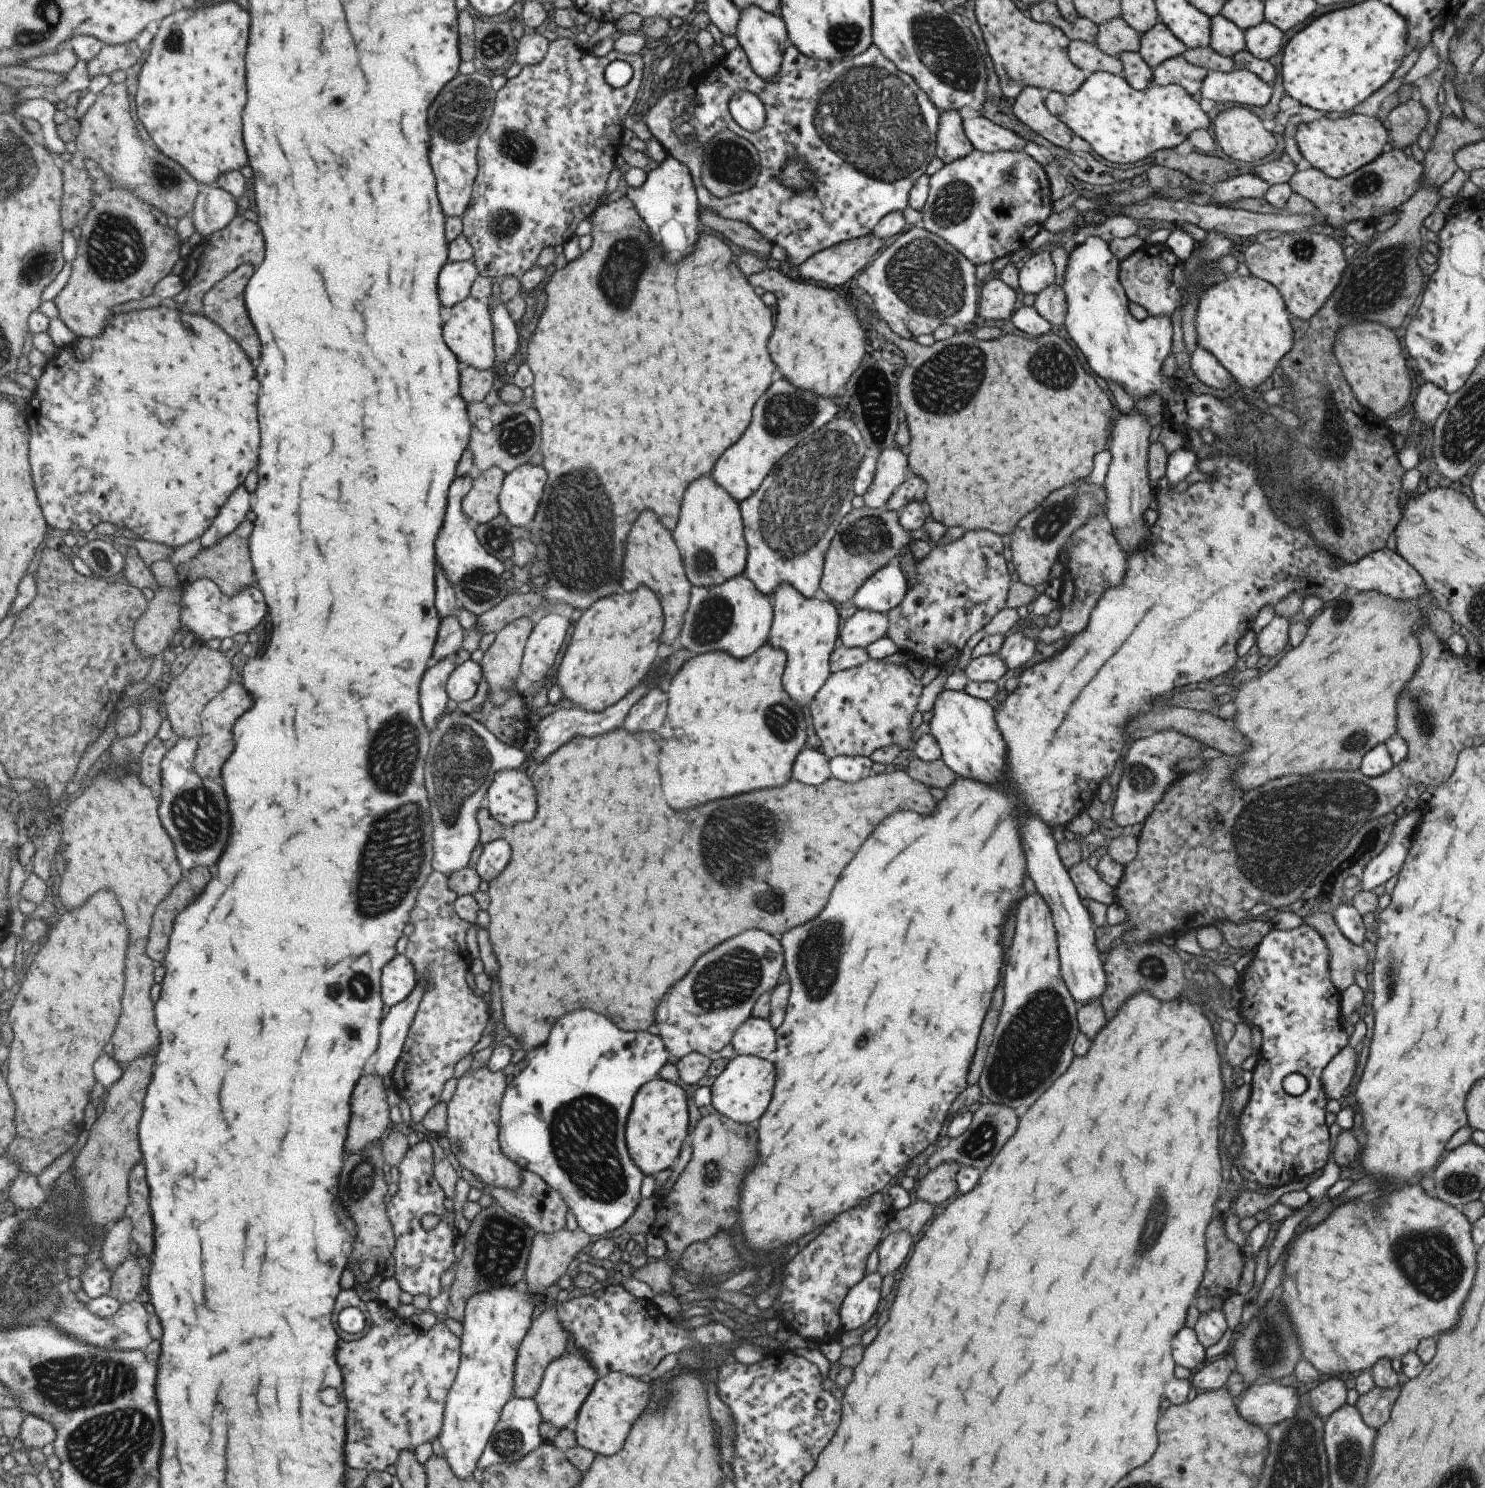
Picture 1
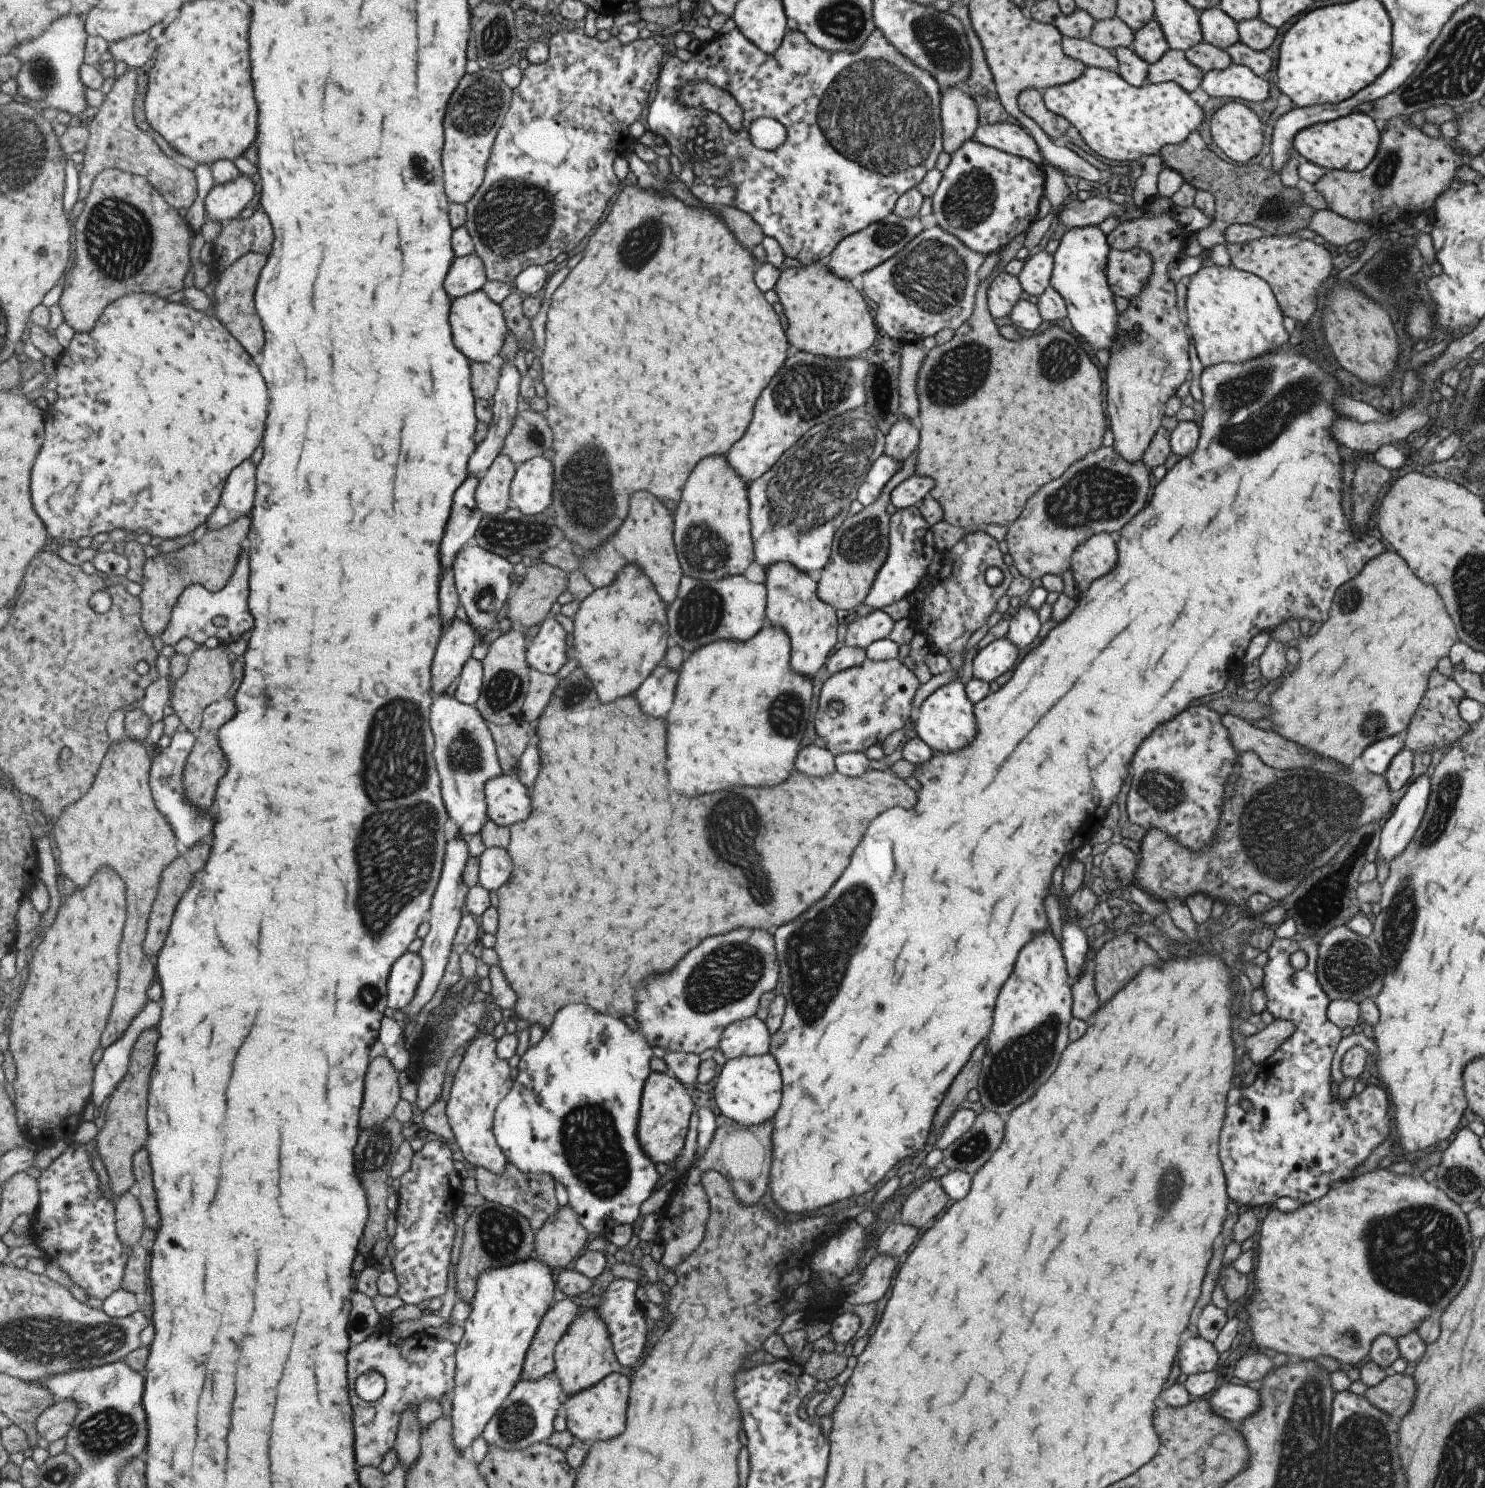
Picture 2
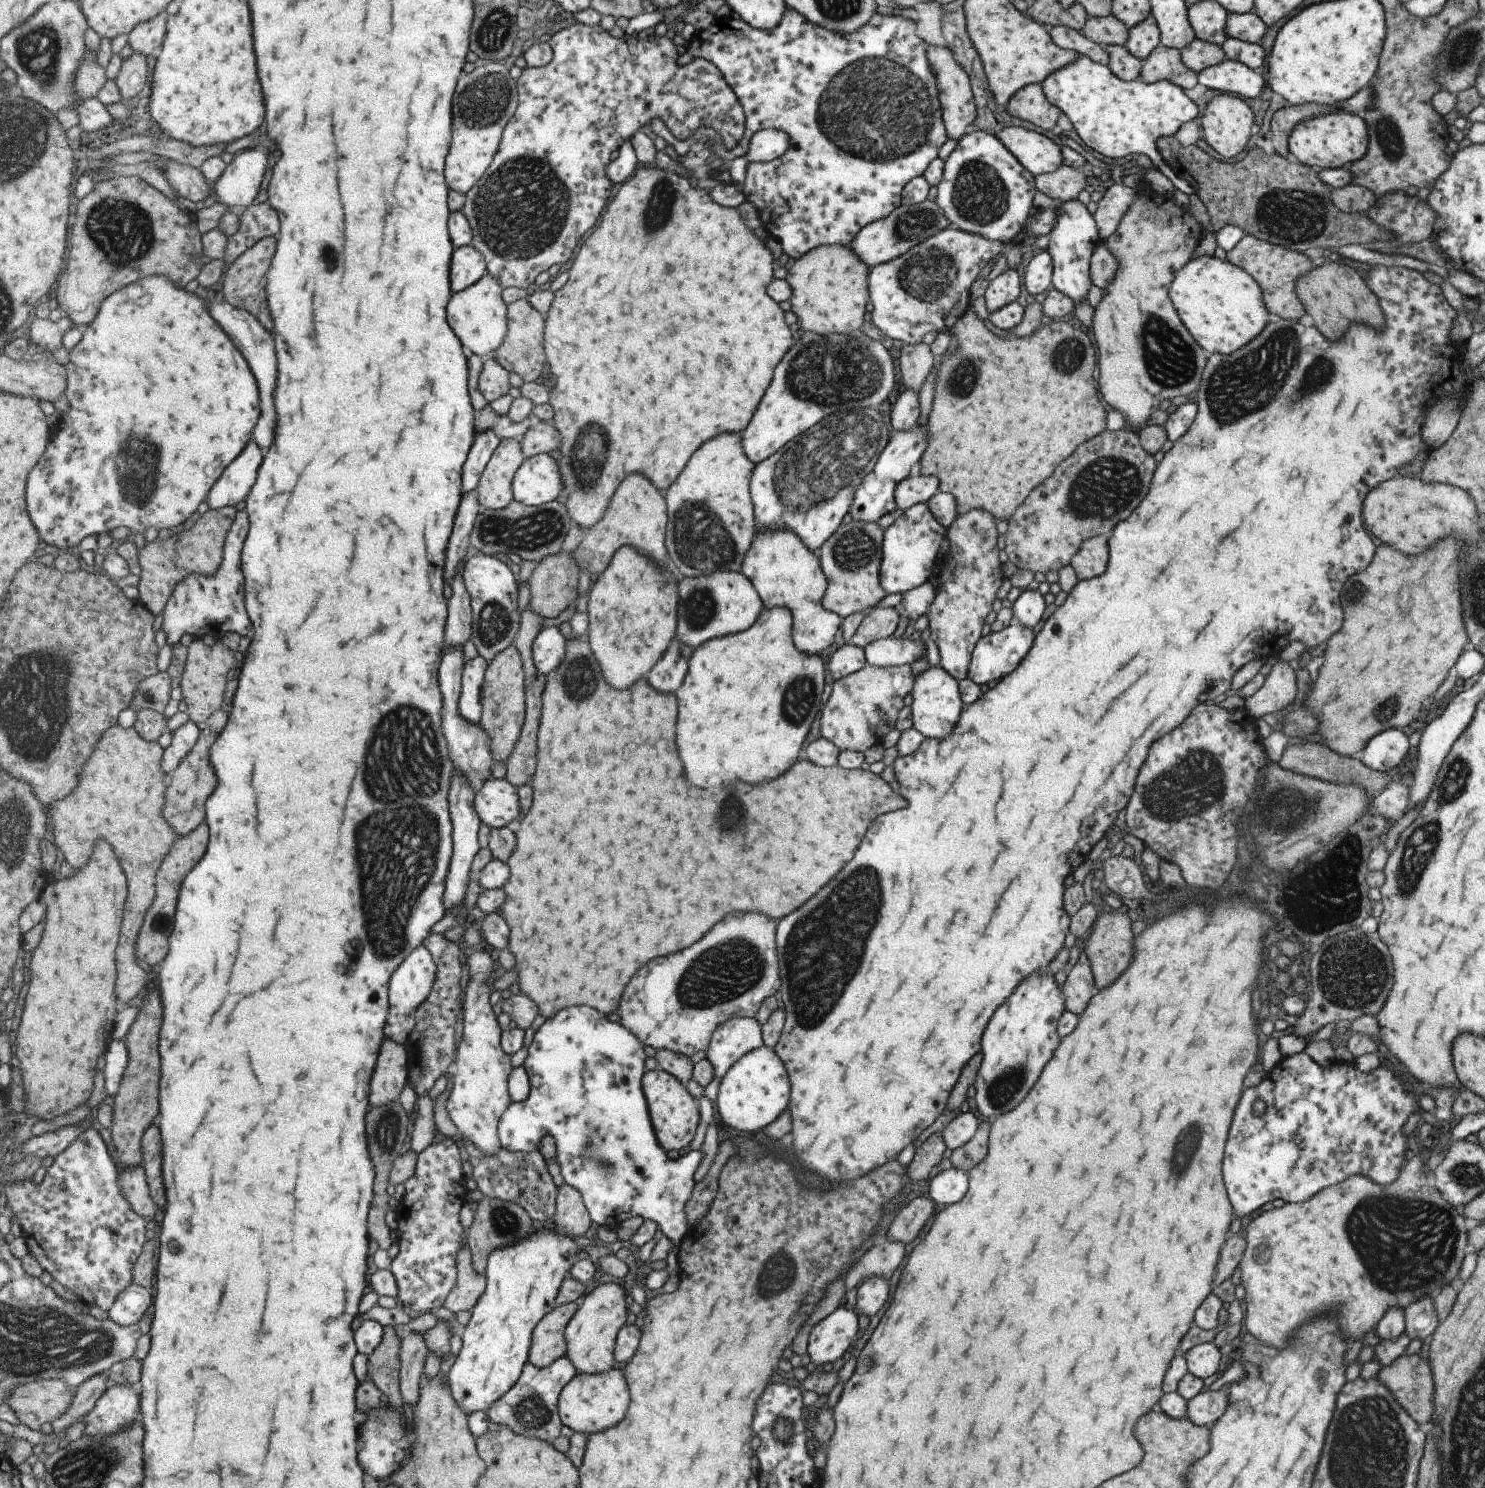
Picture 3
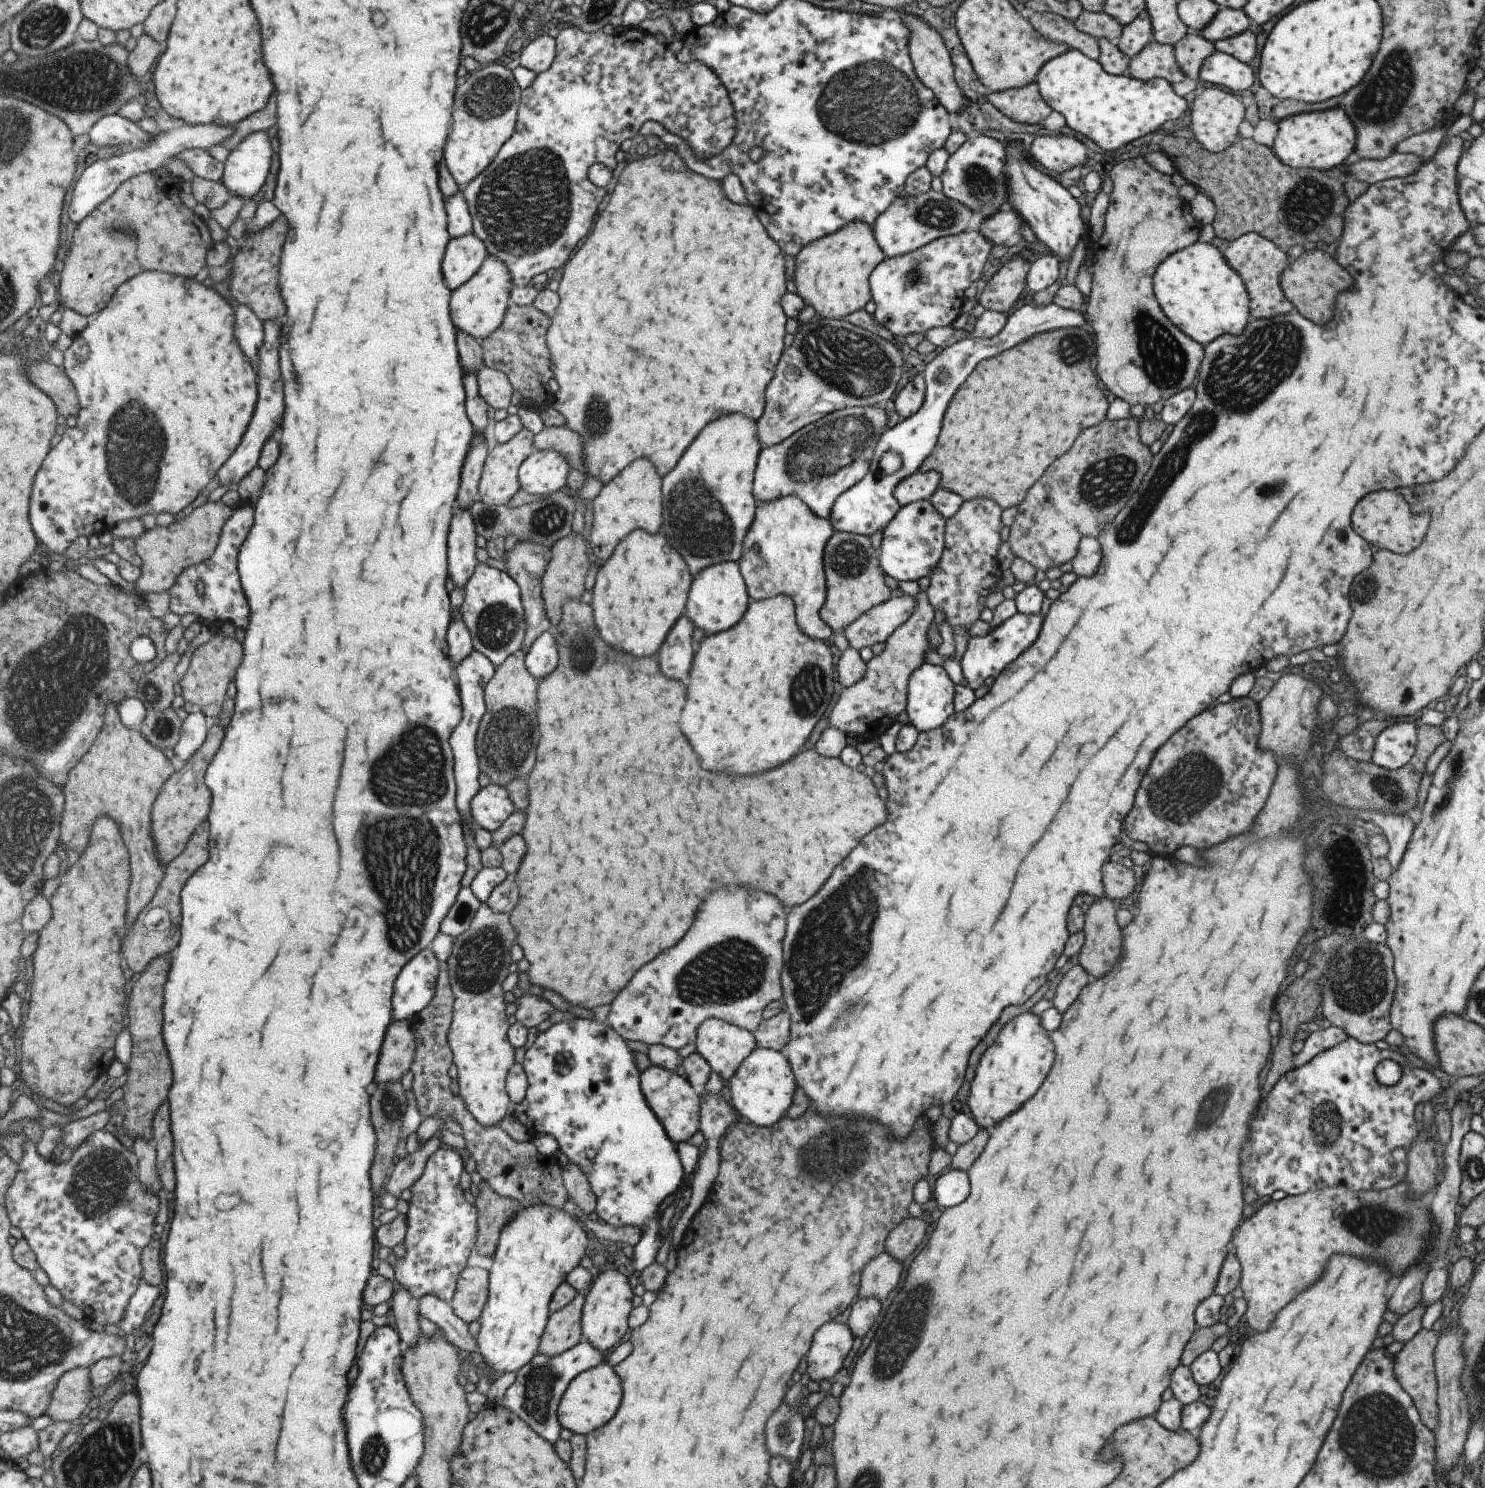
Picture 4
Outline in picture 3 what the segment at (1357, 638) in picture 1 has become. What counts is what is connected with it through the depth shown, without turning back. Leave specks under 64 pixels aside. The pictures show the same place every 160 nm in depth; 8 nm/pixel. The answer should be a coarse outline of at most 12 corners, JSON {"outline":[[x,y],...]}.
{"outline":[[1453,536],[1347,578],[1307,696],[1352,758],[1468,641]]}

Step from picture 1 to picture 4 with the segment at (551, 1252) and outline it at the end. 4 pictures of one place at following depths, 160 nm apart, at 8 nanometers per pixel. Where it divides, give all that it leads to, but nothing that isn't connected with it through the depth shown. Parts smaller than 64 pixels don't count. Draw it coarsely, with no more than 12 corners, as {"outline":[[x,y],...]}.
{"outline":[[568,1161],[562,1175],[569,1197],[584,1213],[597,1198],[587,1173]]}

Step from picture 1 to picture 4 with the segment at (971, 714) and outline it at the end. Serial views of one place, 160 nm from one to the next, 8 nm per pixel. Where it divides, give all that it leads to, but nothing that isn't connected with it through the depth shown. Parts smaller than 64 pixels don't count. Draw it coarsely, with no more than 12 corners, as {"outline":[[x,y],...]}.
{"outline":[[921,663],[906,682],[909,724],[938,728],[954,712],[955,685]]}

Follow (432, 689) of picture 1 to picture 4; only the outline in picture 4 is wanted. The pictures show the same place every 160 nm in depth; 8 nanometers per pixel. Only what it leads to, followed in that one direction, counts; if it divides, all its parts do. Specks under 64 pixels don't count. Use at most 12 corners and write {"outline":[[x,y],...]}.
{"outline":[[459,509],[451,524],[449,556],[455,586],[466,587],[480,563],[476,520]]}

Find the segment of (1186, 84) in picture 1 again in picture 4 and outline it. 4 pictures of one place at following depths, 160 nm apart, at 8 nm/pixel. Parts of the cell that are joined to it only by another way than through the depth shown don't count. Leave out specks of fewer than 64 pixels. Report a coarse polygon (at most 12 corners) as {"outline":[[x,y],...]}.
{"outline":[[1149,41],[1125,74],[1169,84],[1185,77],[1172,45]]}

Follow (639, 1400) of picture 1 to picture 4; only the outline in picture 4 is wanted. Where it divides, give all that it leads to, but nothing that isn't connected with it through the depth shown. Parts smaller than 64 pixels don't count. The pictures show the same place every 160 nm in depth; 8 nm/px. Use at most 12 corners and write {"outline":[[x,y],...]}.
{"outline":[[603,1362],[570,1382],[562,1427],[589,1435],[611,1420],[621,1385]]}

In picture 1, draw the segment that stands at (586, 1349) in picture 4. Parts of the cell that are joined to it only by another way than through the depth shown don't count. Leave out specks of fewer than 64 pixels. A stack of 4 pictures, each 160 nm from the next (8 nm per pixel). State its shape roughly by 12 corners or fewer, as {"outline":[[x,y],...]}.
{"outline":[[535,1397],[511,1399],[479,1469],[517,1462],[545,1442]]}

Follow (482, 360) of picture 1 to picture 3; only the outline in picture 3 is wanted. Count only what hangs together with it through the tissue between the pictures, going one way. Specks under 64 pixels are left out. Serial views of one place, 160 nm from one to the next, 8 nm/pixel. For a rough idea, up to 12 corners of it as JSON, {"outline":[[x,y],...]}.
{"outline":[[487,272],[451,298],[451,328],[486,359],[504,343],[510,311]]}

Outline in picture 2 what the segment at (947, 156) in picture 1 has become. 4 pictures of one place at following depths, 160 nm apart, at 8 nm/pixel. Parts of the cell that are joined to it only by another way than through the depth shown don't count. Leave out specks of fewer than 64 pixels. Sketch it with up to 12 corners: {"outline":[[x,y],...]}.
{"outline":[[962,85],[940,95],[942,150],[974,136],[978,108]]}

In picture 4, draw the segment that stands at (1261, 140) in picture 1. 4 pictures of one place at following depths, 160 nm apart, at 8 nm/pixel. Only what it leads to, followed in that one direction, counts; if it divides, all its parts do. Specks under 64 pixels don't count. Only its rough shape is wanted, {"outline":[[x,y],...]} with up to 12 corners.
{"outline":[[1207,86],[1191,100],[1187,124],[1205,151],[1238,138],[1239,96]]}

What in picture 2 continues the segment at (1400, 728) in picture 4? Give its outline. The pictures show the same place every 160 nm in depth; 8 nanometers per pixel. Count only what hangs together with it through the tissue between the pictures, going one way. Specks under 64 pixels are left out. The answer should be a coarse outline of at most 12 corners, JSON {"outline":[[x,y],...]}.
{"outline":[[1395,735],[1372,742],[1360,754],[1363,766],[1382,775],[1404,743]]}

